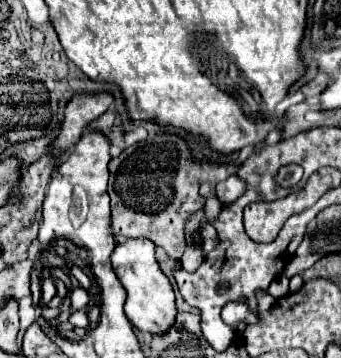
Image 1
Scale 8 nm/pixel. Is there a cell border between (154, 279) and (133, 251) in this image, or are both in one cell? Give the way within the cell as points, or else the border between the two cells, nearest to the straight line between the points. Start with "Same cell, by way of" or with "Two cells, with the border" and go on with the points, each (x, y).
Same cell, by way of (147, 263)

